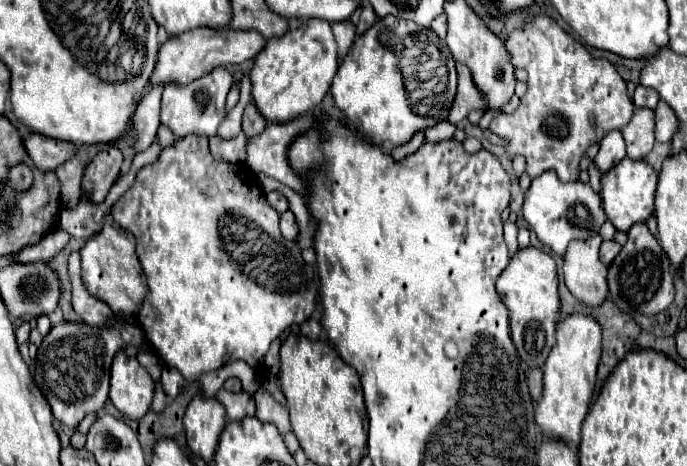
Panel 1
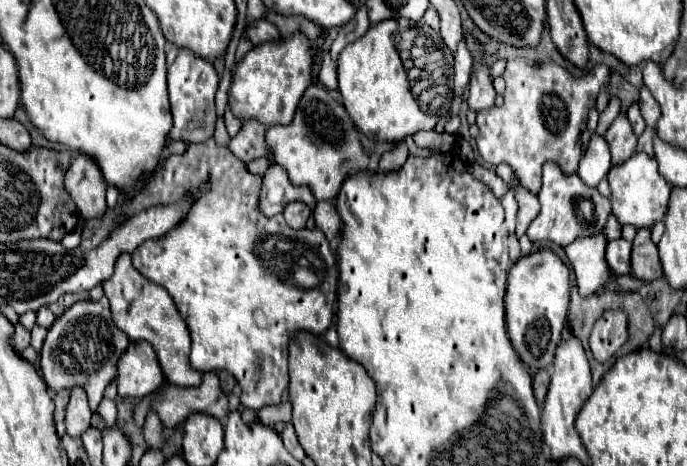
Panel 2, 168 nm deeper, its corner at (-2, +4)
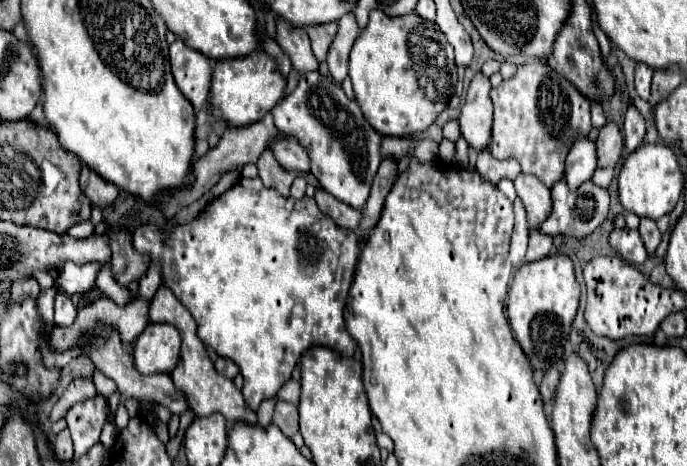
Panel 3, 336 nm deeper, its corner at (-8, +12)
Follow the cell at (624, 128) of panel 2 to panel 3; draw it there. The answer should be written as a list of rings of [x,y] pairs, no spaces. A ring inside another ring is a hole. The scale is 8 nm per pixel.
[[[608,122],[602,130],[600,136],[596,140],[596,158],[598,158],[598,166],[616,166],[616,162],[620,160],[624,152],[624,138],[618,130],[616,124]]]

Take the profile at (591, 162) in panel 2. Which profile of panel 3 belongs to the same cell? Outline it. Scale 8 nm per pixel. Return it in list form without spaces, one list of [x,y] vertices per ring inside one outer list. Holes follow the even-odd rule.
[[[578,138],[568,156],[566,156],[566,168],[564,168],[564,178],[568,188],[576,190],[582,182],[590,180],[594,170],[596,170],[596,156],[594,156],[594,142],[588,138]]]

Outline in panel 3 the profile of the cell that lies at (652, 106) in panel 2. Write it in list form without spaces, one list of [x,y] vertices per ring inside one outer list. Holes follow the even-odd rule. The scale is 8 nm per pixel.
[[[636,64],[636,70],[634,70],[634,86],[636,86],[636,92],[642,100],[648,100],[650,98],[650,82],[652,82],[652,74],[654,70],[646,64]]]

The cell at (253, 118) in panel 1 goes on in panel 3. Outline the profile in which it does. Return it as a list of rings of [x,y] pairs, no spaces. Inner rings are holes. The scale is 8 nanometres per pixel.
[[[278,138],[276,144],[272,144],[272,152],[276,160],[288,168],[298,172],[310,172],[308,168],[308,152],[304,152],[304,146],[296,138]]]

